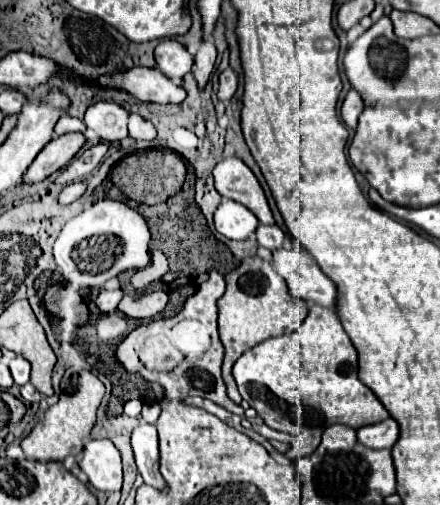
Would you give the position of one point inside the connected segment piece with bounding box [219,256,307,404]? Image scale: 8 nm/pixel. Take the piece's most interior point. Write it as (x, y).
(257, 305)

